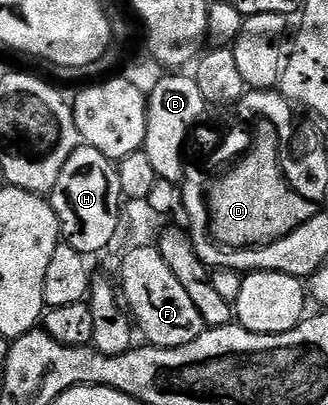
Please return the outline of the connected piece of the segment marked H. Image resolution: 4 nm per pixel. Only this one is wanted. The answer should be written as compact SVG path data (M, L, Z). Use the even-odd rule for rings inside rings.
M83 143L71 155L71 159L67 159L63 171L59 171L59 183L55 183L51 194L51 204L61 224L64 244L86 255L107 248L117 228L123 225L122 214L118 212L119 205L116 205L116 201L121 200L116 164L107 155L95 151L95 147Z

